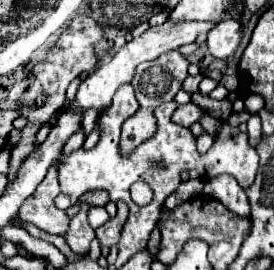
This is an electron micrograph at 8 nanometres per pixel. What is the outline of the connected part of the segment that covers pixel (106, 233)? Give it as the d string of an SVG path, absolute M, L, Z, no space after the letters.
M116 203L118 205L118 215L112 217L108 223L104 223L102 227L96 229L96 239L102 243L102 245L116 245L120 241L120 235L122 235L122 227L128 219L128 207L124 203Z

